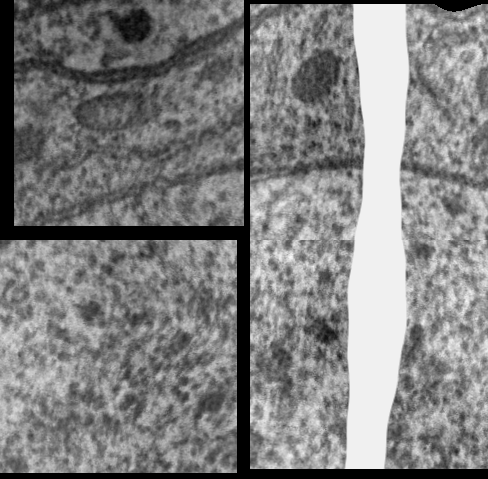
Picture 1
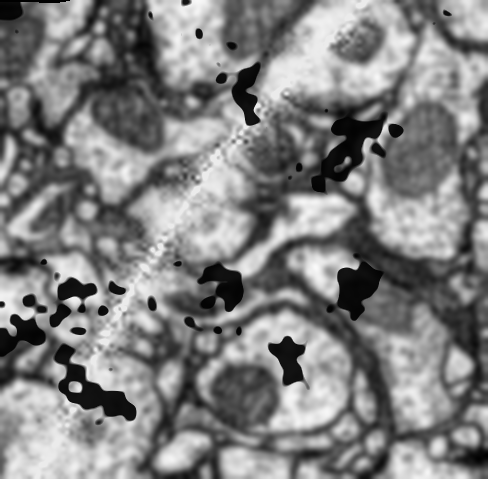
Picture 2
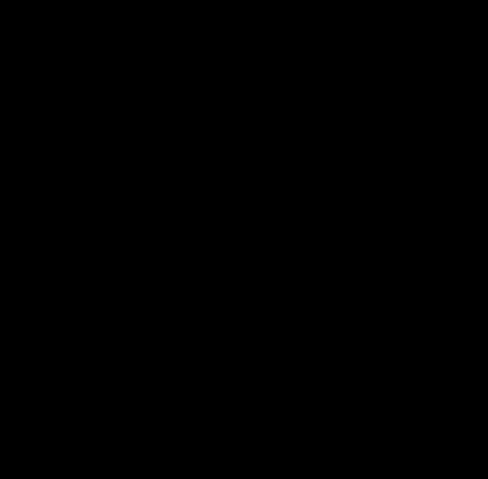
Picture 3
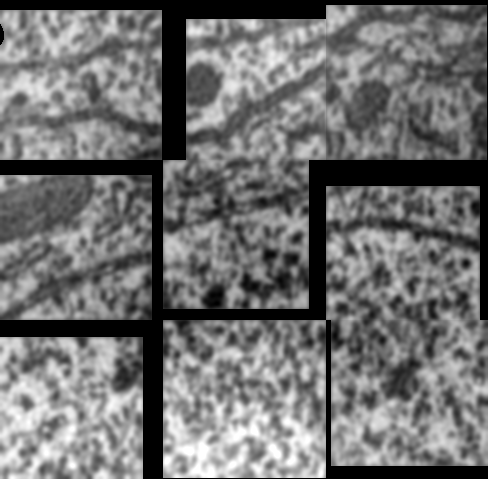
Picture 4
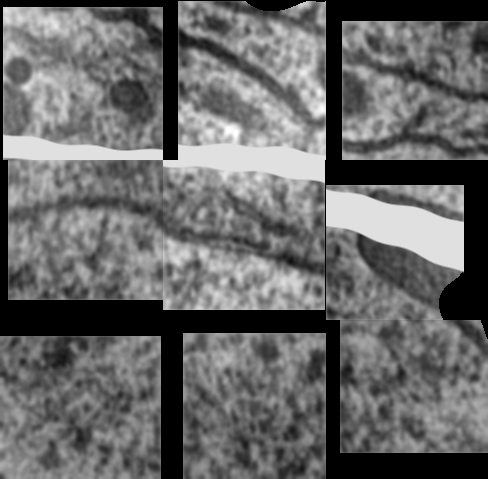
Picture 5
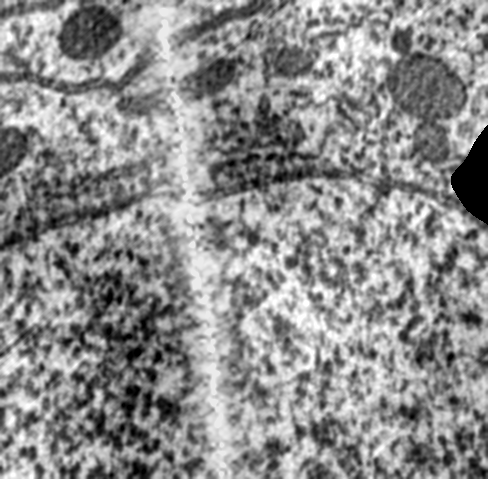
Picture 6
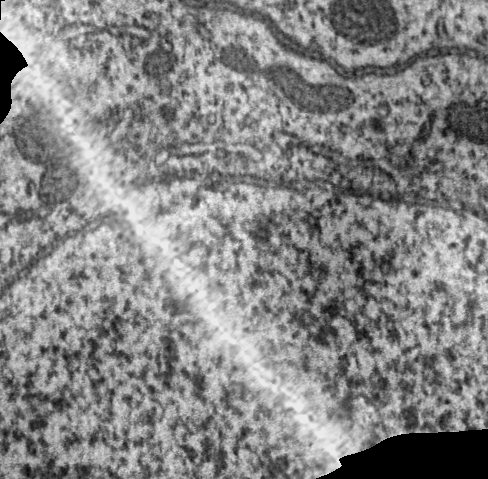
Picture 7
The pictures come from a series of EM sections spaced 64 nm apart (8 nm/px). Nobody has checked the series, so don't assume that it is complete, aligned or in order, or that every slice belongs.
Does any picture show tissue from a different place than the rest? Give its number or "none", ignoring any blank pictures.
2

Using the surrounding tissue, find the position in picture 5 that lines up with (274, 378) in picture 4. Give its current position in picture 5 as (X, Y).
(219, 420)

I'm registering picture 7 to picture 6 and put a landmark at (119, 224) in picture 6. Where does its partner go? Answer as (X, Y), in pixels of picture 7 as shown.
(363, 210)

